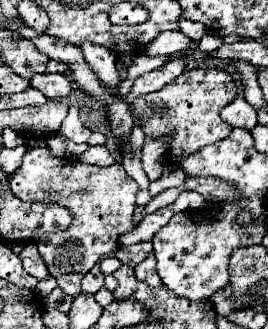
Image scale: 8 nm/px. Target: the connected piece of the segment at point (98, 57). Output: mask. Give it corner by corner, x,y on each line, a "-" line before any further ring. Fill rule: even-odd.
93,43
81,45
81,51
85,53
85,59
91,65
91,69
97,73
97,77
105,81
105,85
117,85
119,73
117,73
117,57
113,51

